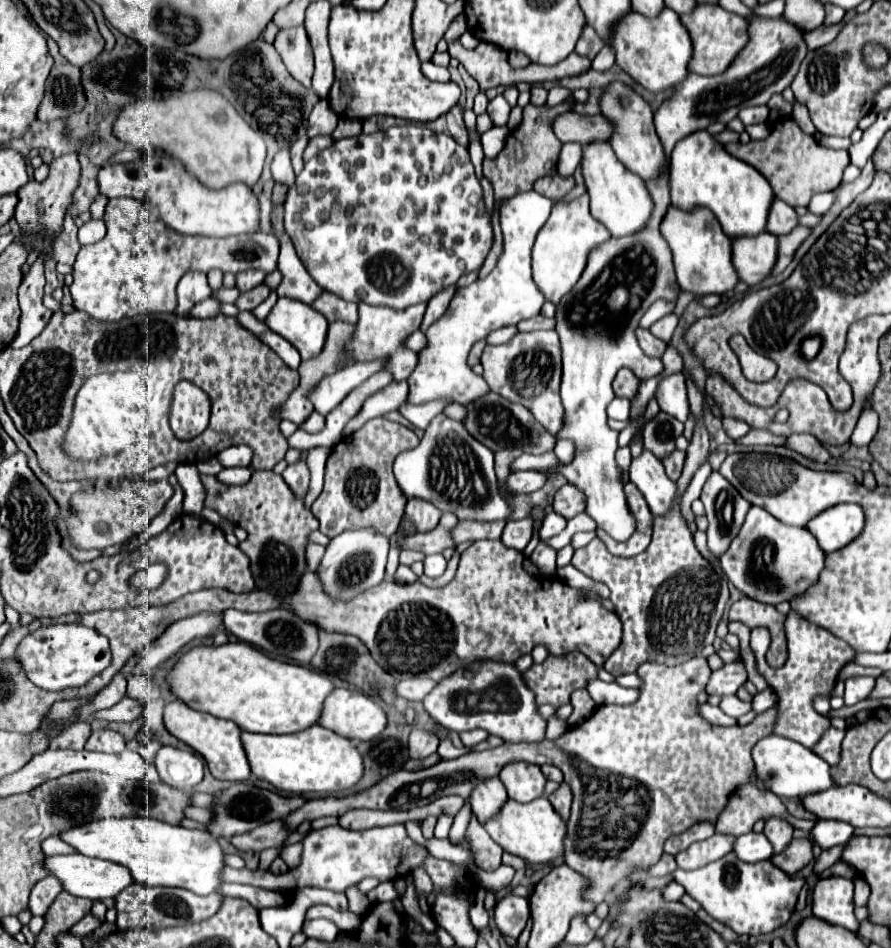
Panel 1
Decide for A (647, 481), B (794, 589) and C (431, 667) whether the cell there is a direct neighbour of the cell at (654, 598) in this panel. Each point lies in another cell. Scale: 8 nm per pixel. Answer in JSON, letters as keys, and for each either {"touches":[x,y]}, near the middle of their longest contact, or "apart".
{"A":{"touches":[671,504]},"B":{"touches":[723,572]},"C":{"touches":[620,637]}}

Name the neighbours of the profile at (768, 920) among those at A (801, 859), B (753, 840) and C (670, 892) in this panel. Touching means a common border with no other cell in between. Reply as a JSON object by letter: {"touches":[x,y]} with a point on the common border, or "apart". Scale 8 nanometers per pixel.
{"A":{"touches":[782,869]},"B":{"touches":[748,862]},"C":{"touches":[681,885]}}

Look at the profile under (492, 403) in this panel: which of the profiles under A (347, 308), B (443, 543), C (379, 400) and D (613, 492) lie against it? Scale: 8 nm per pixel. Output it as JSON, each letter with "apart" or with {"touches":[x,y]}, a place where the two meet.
{"A":"apart","B":"apart","C":"apart","D":{"touches":[537,454]}}

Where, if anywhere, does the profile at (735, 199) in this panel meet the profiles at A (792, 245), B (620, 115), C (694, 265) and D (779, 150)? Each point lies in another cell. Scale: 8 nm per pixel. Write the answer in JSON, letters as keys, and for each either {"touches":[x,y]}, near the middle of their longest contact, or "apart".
{"A":"apart","B":{"touches":[669,165]},"C":{"touches":[709,211]},"D":{"touches":[752,166]}}

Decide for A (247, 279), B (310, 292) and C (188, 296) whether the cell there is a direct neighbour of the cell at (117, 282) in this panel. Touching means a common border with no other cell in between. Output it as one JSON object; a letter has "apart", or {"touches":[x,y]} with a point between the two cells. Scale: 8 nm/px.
{"A":{"touches":[252,268]},"B":{"touches":[279,248]},"C":{"touches":[178,283]}}

